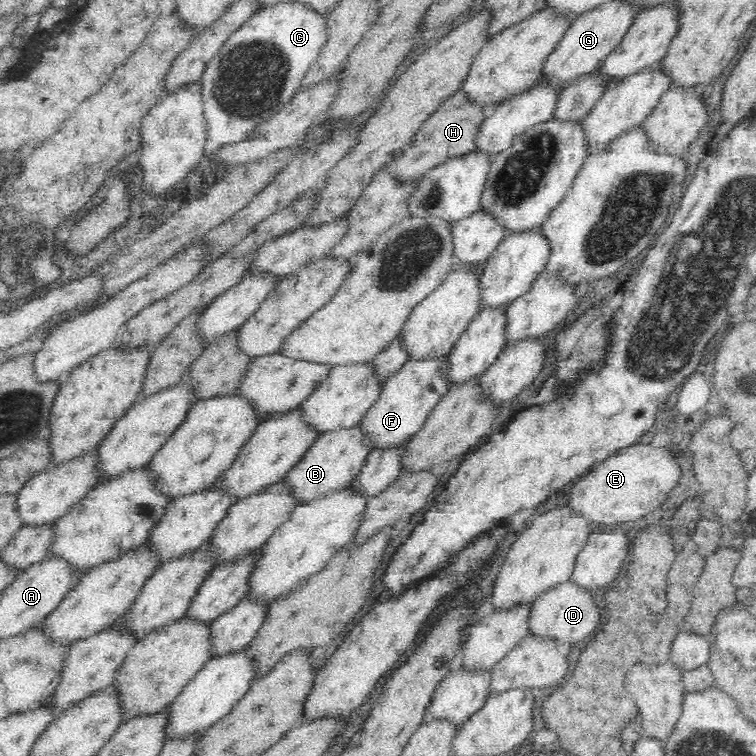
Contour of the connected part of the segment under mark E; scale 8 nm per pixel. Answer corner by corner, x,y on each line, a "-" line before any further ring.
638,446
638,452
630,450
630,447
620,449
616,454
605,458
603,461
592,465
589,471
577,481
572,483
570,496
568,496
568,508
585,518
594,530
609,530
619,527
621,523
632,522
644,519
649,512
652,512
665,501
667,494
674,488
676,480
680,478
680,470
676,466
676,460
670,456
667,448
654,448
654,450
642,450

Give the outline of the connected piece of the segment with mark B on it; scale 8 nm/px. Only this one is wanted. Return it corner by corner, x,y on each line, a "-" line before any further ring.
357,425
354,428
318,435
314,444
306,449
304,456
281,478
287,494
302,505
347,488
349,482
360,472
366,455
372,450
361,432

